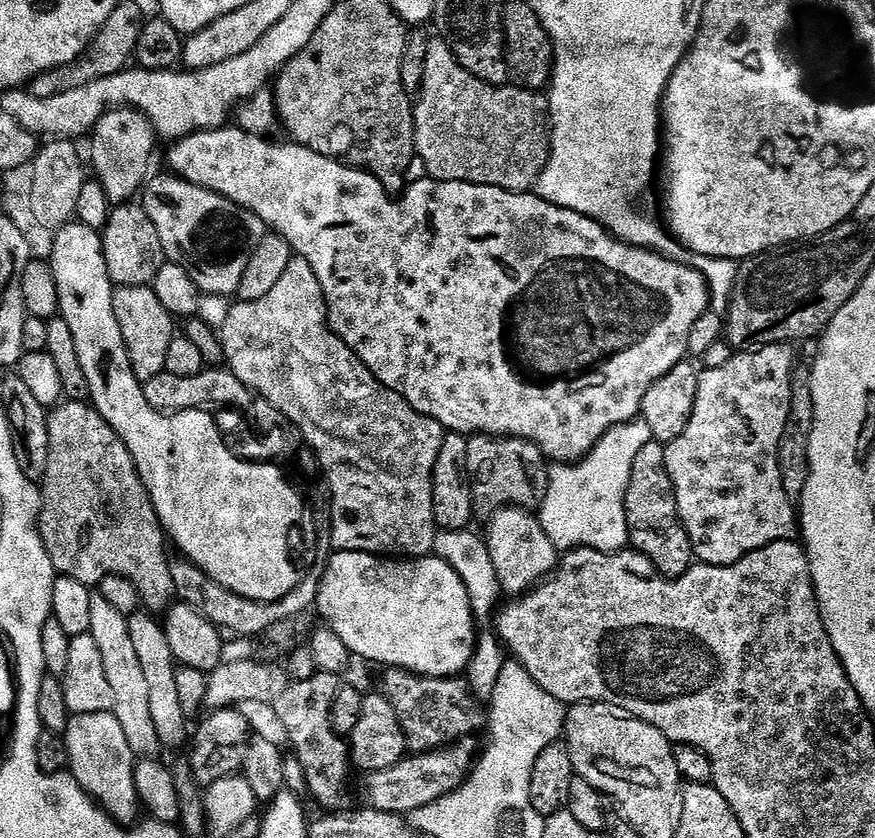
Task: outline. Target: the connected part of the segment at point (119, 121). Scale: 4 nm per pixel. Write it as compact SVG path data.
M111 108L91 133L92 168L94 179L106 192L109 205L126 204L132 196L143 189L149 179L148 163L152 160L152 151L158 145L158 138L152 131L152 125L141 112L134 108Z

